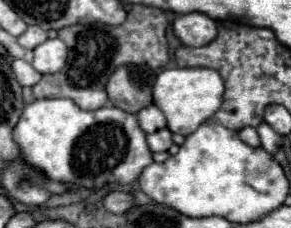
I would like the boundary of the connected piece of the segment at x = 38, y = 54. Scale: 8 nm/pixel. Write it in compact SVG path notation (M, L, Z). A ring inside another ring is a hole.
M47 39L39 47L35 47L35 59L33 67L47 75L47 73L57 73L63 69L63 63L67 59L67 45L61 39Z

